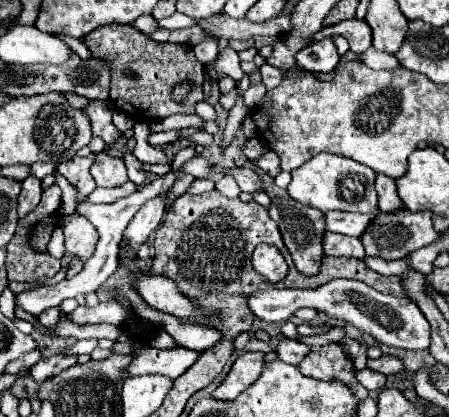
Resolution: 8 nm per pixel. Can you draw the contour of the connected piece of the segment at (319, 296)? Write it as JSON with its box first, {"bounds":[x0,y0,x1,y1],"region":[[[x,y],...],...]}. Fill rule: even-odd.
{"bounds":[249,278,431,350],"region":[[[333,278],[327,284],[321,284],[317,288],[285,288],[285,290],[261,290],[255,292],[249,298],[249,308],[253,314],[267,322],[285,322],[289,320],[299,308],[313,308],[317,312],[327,314],[333,320],[341,320],[345,324],[355,326],[359,332],[373,336],[377,342],[405,348],[405,350],[425,350],[431,342],[431,326],[427,324],[427,318],[423,312],[419,312],[419,306],[411,302],[409,298],[395,298],[389,294],[381,294],[369,284],[363,284],[359,280],[347,280],[347,278]],[[335,282],[351,282],[353,290],[349,292],[335,292]]]}

